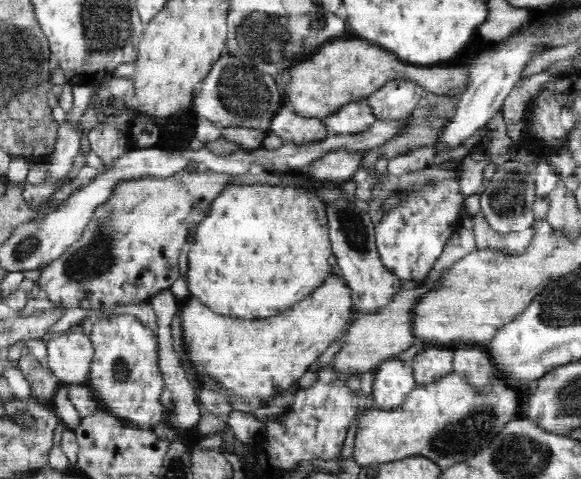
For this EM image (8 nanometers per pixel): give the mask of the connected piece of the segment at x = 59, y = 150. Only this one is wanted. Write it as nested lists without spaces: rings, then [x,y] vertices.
[[[68,121],[58,125],[57,142],[50,158],[50,176],[46,176],[46,184],[56,183],[68,174],[73,159],[80,150],[80,139],[77,130],[74,130]]]

